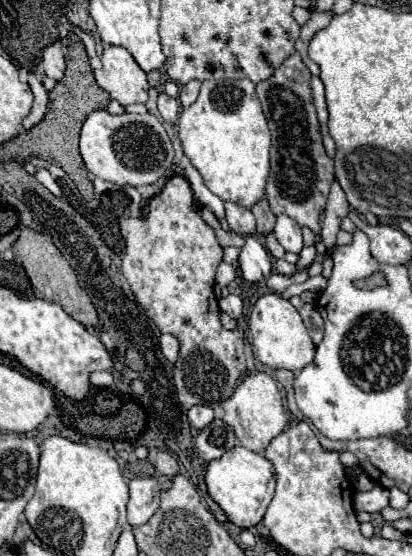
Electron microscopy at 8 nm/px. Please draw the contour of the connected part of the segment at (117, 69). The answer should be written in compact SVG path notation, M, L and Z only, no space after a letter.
M105 46L101 56L101 68L95 70L99 88L111 94L121 104L145 104L147 102L147 74L139 68L133 56L121 46Z

